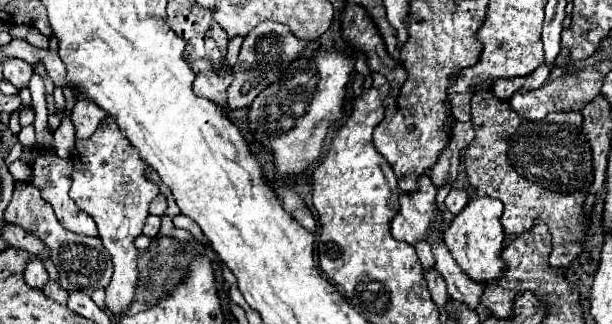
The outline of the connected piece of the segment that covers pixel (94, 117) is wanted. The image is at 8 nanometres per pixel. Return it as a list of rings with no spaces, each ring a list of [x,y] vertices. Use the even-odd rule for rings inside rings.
[[[79,99],[79,103],[75,103],[71,113],[75,131],[77,131],[75,137],[89,139],[105,117],[107,117],[107,111],[99,111],[99,107],[95,107],[95,103],[87,103],[87,99]]]

